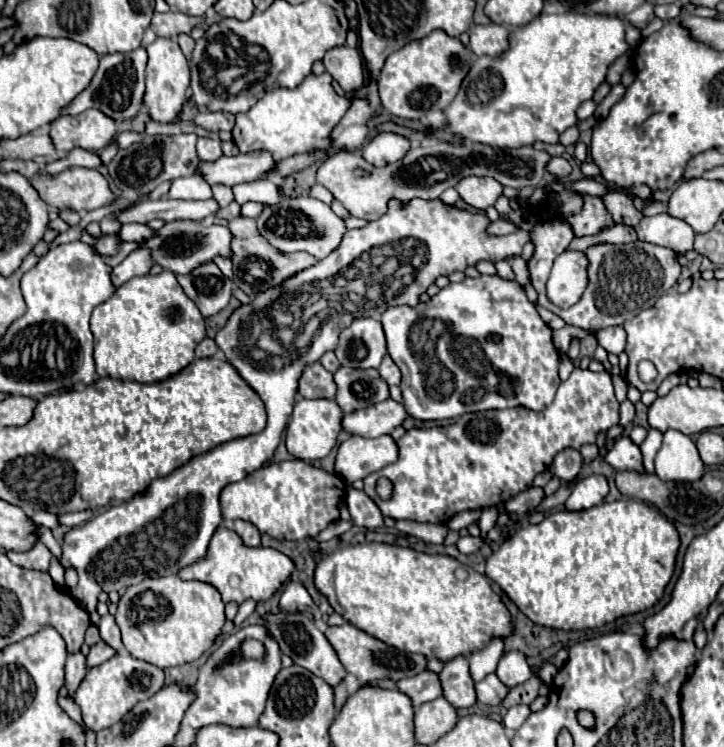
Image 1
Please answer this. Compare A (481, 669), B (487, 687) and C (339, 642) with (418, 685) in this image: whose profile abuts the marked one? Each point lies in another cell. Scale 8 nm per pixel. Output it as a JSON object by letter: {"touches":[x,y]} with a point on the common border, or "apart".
{"A":"apart","B":"apart","C":{"touches":[410,676]}}

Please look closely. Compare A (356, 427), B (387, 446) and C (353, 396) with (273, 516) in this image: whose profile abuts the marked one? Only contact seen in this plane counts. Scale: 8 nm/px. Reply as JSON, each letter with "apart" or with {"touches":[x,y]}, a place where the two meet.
{"A":"apart","B":{"touches":[341,478]},"C":"apart"}

